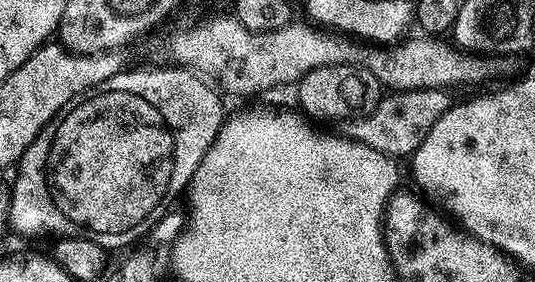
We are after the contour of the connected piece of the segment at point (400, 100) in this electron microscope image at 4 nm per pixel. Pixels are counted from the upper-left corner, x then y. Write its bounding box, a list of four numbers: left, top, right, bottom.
[349,90,450,160]

